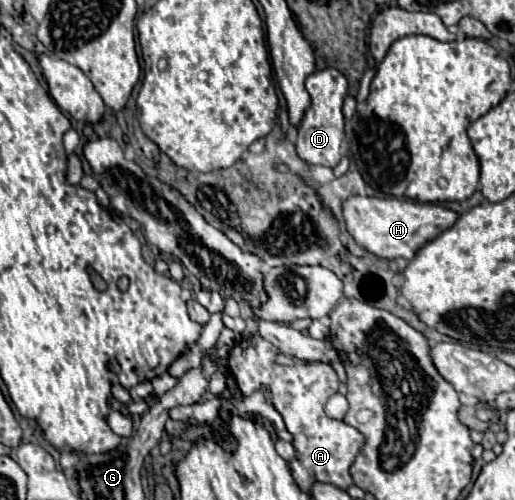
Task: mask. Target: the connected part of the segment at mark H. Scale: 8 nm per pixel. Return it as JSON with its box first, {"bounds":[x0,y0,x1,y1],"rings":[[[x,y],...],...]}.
{"bounds":[344,197,458,261],"rings":[[[350,197],[344,203],[344,219],[348,233],[356,239],[356,243],[376,257],[382,259],[398,259],[404,257],[412,261],[412,255],[424,247],[424,243],[432,241],[440,231],[446,231],[456,223],[458,213],[437,203],[422,203],[412,199],[398,197]]]}

